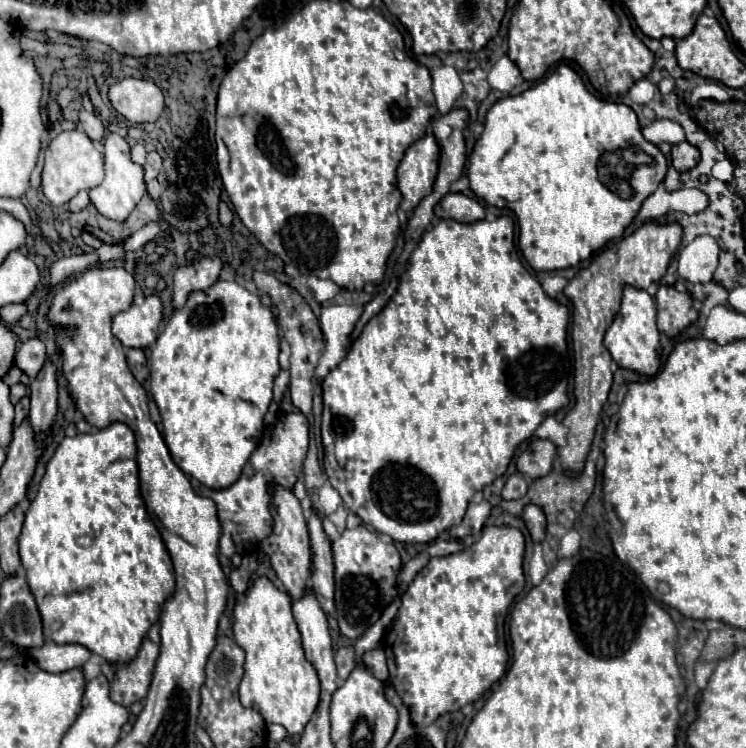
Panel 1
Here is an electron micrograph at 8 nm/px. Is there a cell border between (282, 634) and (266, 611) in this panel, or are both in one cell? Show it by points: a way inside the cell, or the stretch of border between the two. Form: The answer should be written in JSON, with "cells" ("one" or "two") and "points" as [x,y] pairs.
{"cells":"one","points":[[280,620]]}

